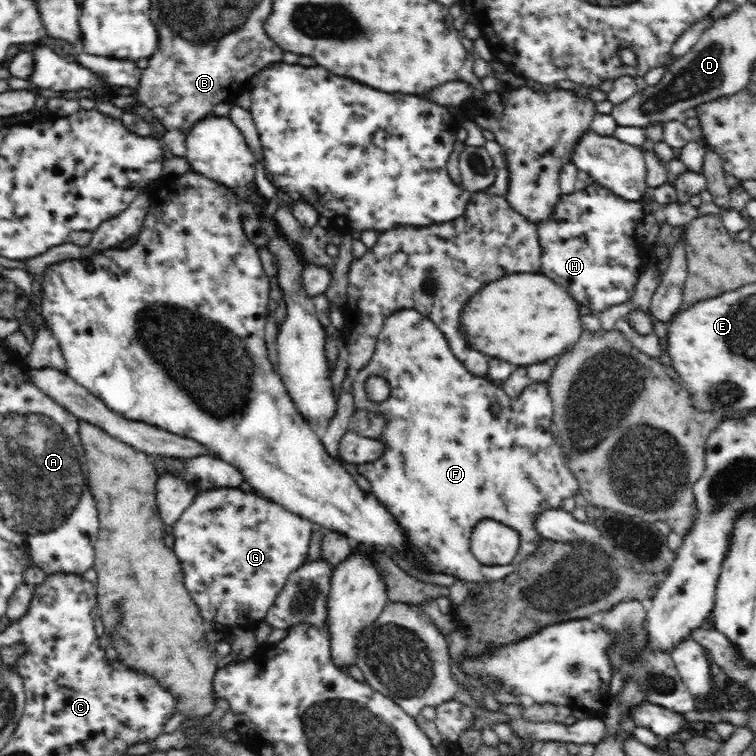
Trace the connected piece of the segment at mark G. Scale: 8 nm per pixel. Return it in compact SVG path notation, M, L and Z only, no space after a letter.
M214 487L198 492L192 504L172 526L172 550L180 561L188 594L198 605L208 629L215 630L214 624L228 628L246 626L264 618L290 573L304 564L314 525L307 518L291 513L286 507L256 492L245 492L238 487Z

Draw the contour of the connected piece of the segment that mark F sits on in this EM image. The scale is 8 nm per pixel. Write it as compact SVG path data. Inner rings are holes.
M402 309L396 311L383 322L382 330L377 336L377 344L368 364L353 375L353 397L356 408L369 410L374 414L379 414L385 420L383 431L381 432L381 435L376 438L382 444L385 444L385 449L375 461L357 465L358 474L368 479L368 482L371 484L372 494L374 494L376 499L378 499L378 501L392 513L392 517L398 521L398 525L400 525L400 527L404 529L404 533L408 535L408 538L406 538L408 539L408 554L406 554L405 559L412 562L412 565L416 566L416 568L421 569L424 567L426 571L450 574L450 576L464 580L468 584L482 581L492 582L500 580L502 577L507 577L510 573L516 572L519 564L522 563L529 554L534 553L540 542L545 539L540 533L536 532L536 518L538 518L540 514L543 514L543 512L546 512L546 510L552 508L562 509L562 500L566 500L566 498L570 498L578 493L579 481L572 473L572 469L568 467L568 459L566 459L566 455L564 455L564 450L560 447L560 443L556 441L556 437L554 437L554 448L552 448L552 444L550 444L548 450L544 450L544 452L532 452L532 450L528 450L530 444L518 444L518 442L512 444L512 442L510 442L512 436L524 436L524 434L526 434L526 428L522 430L522 426L518 426L518 424L522 424L522 422L518 422L520 418L524 418L524 416L542 416L542 414L544 414L544 418L549 418L551 420L553 406L548 392L548 382L531 382L516 399L508 397L501 385L492 381L489 377L480 377L480 375L470 373L468 368L464 366L464 363L460 362L456 358L456 355L452 353L452 349L448 346L444 334L436 327L436 324L414 309ZM372 375L384 377L384 379L388 381L388 385L390 385L390 396L382 402L374 402L367 397L365 382L366 379ZM494 402L498 402L501 407L500 412L496 415L493 415L490 411L490 406ZM540 404L546 406L546 412L540 410ZM486 519L501 522L512 528L512 530L518 532L519 547L516 556L509 565L483 565L476 559L474 554L472 554L470 548L472 530L474 530L474 526L476 526L478 522Z

